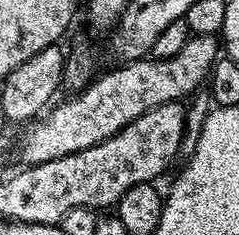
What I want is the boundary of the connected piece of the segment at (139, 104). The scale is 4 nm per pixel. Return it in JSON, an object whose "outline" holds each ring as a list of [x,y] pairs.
{"outline":[[[192,35],[186,45],[182,45],[182,49],[174,53],[174,57],[134,59],[120,65],[124,67],[117,71],[106,72],[101,79],[93,78],[87,87],[73,94],[76,95],[73,99],[68,99],[65,103],[57,102],[43,118],[31,124],[28,140],[20,151],[21,164],[37,167],[40,163],[90,149],[114,137],[126,125],[130,125],[130,121],[142,117],[142,113],[163,103],[183,100],[183,95],[191,96],[199,92],[211,75],[212,66],[216,64],[221,51],[217,36]]]}

